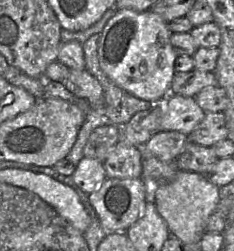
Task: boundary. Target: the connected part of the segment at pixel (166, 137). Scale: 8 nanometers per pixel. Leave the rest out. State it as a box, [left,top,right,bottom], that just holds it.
[141,131,189,161]

